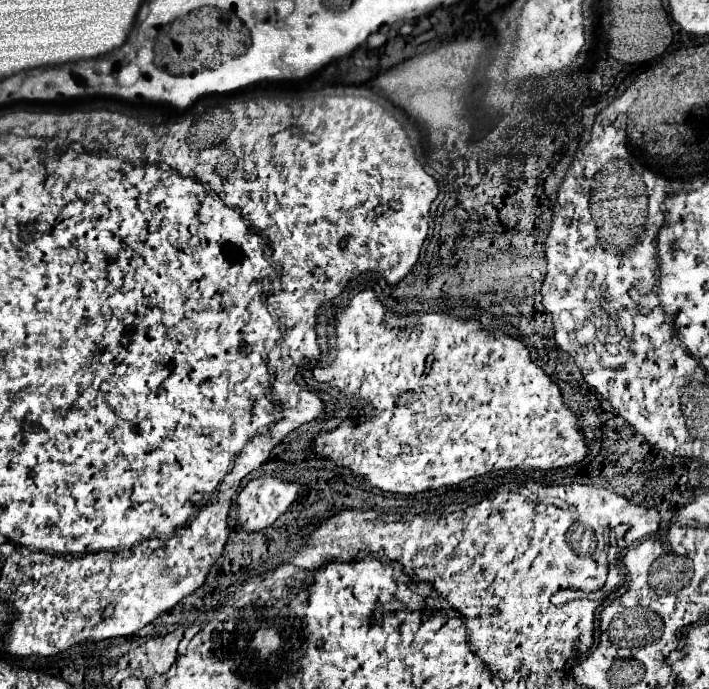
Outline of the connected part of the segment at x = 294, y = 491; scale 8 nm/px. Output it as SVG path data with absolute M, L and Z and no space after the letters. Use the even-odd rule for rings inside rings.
M270 473L250 481L238 495L238 525L246 533L256 533L270 527L298 497L304 485L286 483Z

